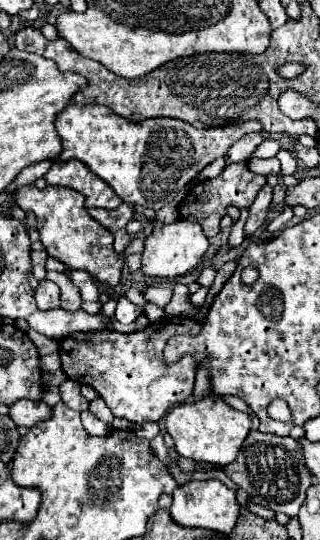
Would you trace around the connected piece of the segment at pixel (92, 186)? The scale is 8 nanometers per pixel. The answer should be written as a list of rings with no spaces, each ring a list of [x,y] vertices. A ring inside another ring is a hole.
[[[77,159],[55,161],[43,177],[49,185],[61,185],[83,193],[87,209],[91,207],[115,209],[121,205],[121,199],[115,195],[115,191]]]

